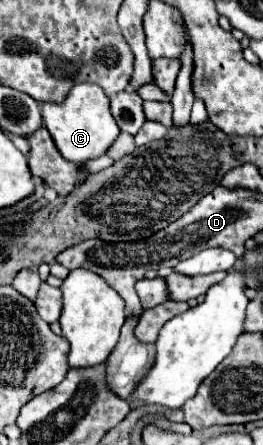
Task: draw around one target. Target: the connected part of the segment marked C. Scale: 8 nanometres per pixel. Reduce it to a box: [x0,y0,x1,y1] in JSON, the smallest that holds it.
[42,83,120,163]

